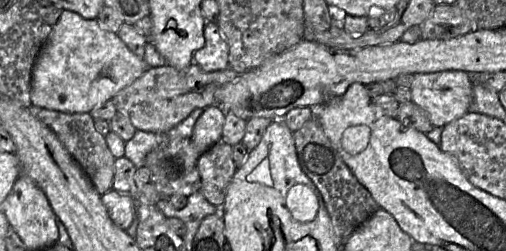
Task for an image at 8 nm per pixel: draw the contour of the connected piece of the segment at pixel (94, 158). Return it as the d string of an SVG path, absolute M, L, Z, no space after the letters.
M33 105L28 108L33 116L56 134L100 195L112 190L116 158L110 151L105 136L95 129L94 119L90 113L65 113Z

